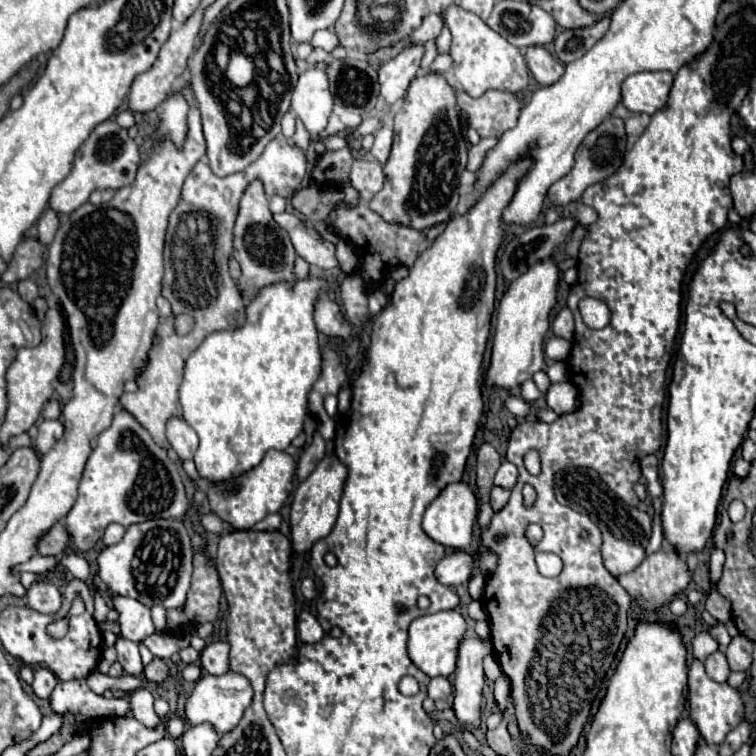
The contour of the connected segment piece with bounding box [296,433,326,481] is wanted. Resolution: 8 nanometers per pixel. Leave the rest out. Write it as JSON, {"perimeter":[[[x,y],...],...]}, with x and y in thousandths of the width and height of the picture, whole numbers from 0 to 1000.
{"perimeter":[[[423,573],[415,575],[415,583],[399,597],[397,602],[397,610],[394,610],[394,623],[392,623],[392,631],[394,636],[402,636],[413,620],[421,615],[421,610],[431,602],[431,583],[426,581]]]}

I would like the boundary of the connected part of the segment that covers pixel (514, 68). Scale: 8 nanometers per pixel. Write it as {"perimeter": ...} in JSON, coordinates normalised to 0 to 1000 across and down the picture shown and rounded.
{"perimeter":[[[595,7],[590,12],[590,33],[598,41],[595,70],[601,78],[601,99],[614,120],[624,128],[638,128],[643,120],[672,120],[690,123],[698,115],[698,89],[696,81],[680,60],[675,60],[664,46],[651,41],[632,20],[616,15],[606,7]]]}

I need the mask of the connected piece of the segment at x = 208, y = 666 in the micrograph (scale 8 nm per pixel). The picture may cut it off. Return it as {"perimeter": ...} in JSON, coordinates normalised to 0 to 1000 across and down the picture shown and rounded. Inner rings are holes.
{"perimeter":[[[296,848],[272,853],[270,861],[265,864],[265,882],[275,893],[296,893],[302,888],[302,861],[304,853]]]}

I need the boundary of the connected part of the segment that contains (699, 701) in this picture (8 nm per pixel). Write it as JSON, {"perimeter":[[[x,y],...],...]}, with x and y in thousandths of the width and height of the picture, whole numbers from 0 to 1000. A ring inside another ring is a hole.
{"perimeter":[[[918,874],[910,888],[910,925],[913,925],[913,951],[923,962],[926,972],[937,985],[952,985],[955,978],[968,967],[979,951],[976,943],[981,943],[984,933],[974,911],[968,911],[963,903],[947,903],[937,896],[931,880],[926,874]]]}

